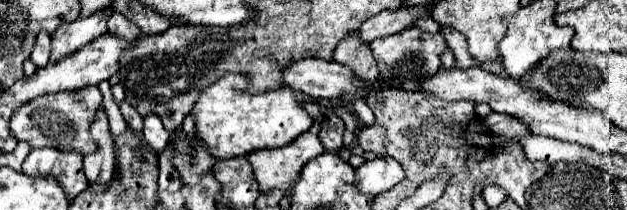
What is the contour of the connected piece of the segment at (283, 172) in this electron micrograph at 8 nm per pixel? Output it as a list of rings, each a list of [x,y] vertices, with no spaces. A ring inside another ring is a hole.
[[[314,123],[306,133],[302,133],[296,141],[292,141],[292,143],[286,145],[286,147],[260,149],[260,151],[254,151],[254,153],[248,153],[248,155],[246,155],[248,163],[250,163],[252,169],[254,169],[256,181],[258,181],[258,185],[260,185],[260,193],[270,193],[270,191],[284,191],[284,193],[288,193],[288,191],[294,187],[294,183],[296,183],[298,177],[300,177],[302,167],[304,167],[310,159],[314,159],[314,157],[318,157],[318,155],[322,155],[322,153],[326,151],[326,149],[322,147],[320,139],[318,139],[318,133],[320,133],[320,125]]]

